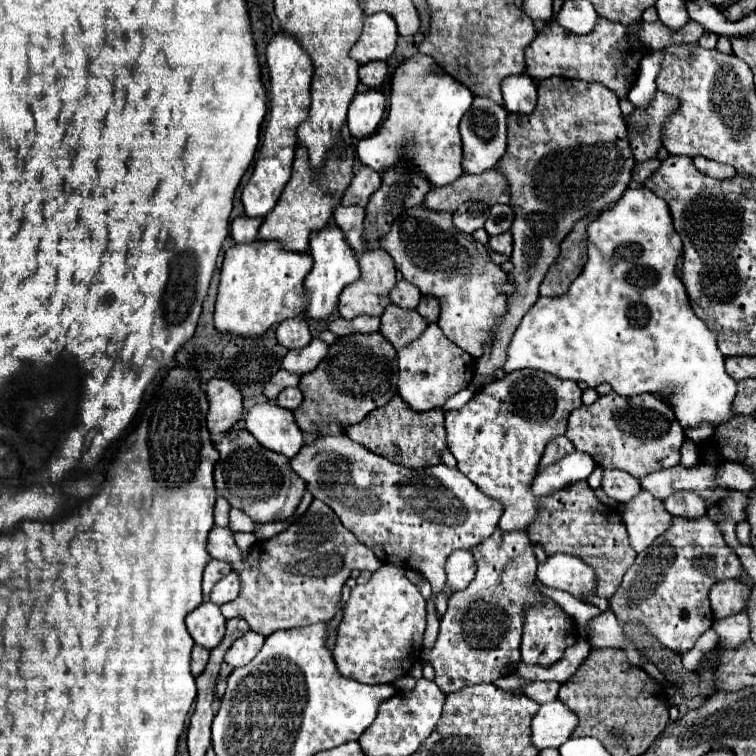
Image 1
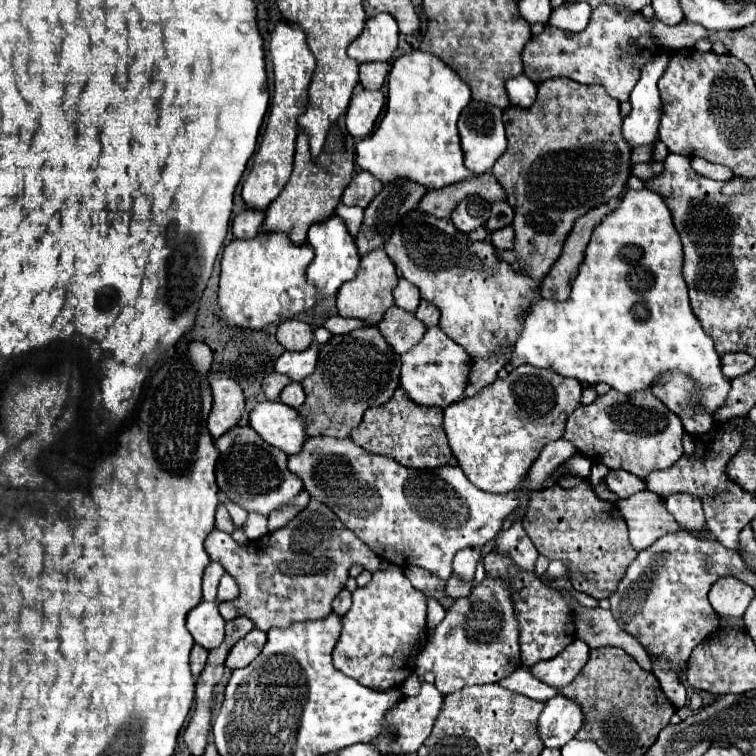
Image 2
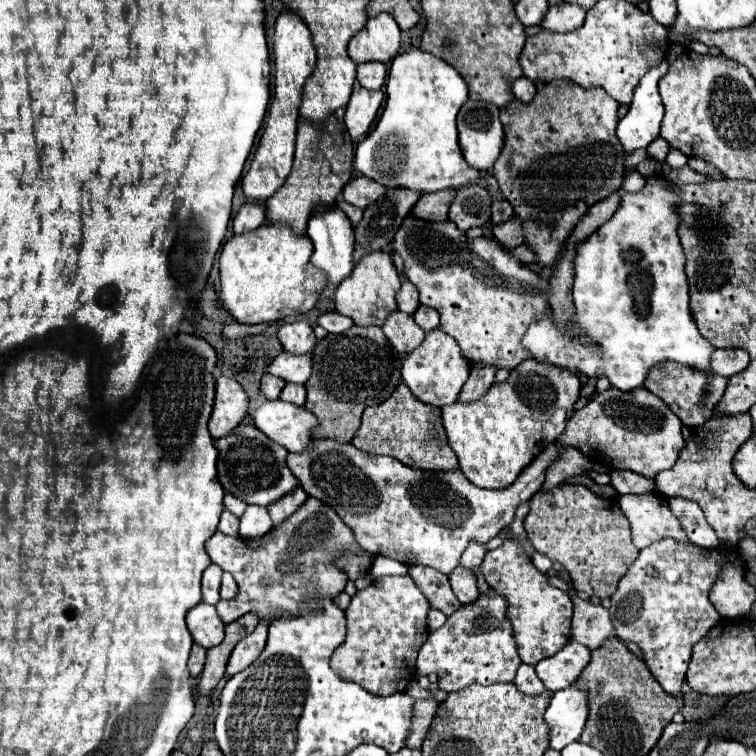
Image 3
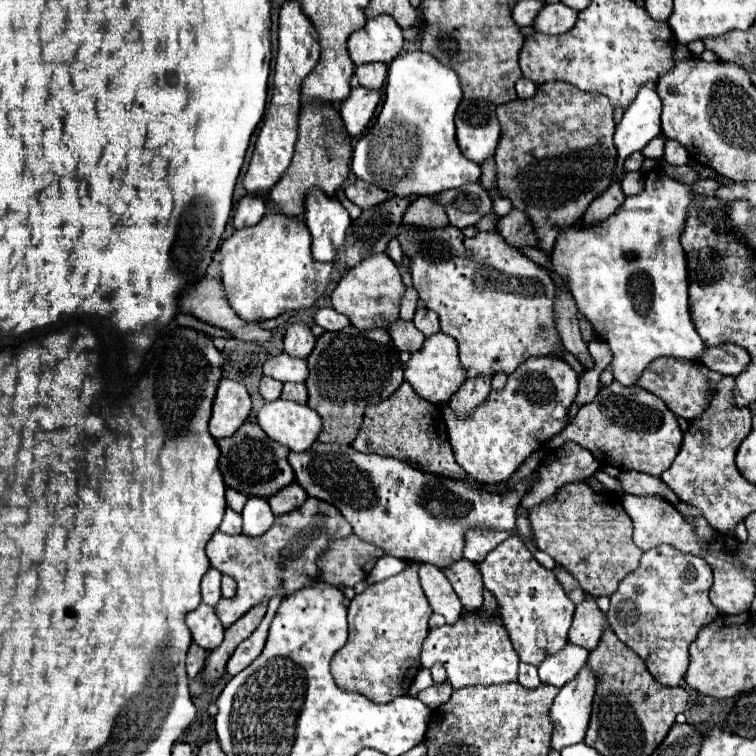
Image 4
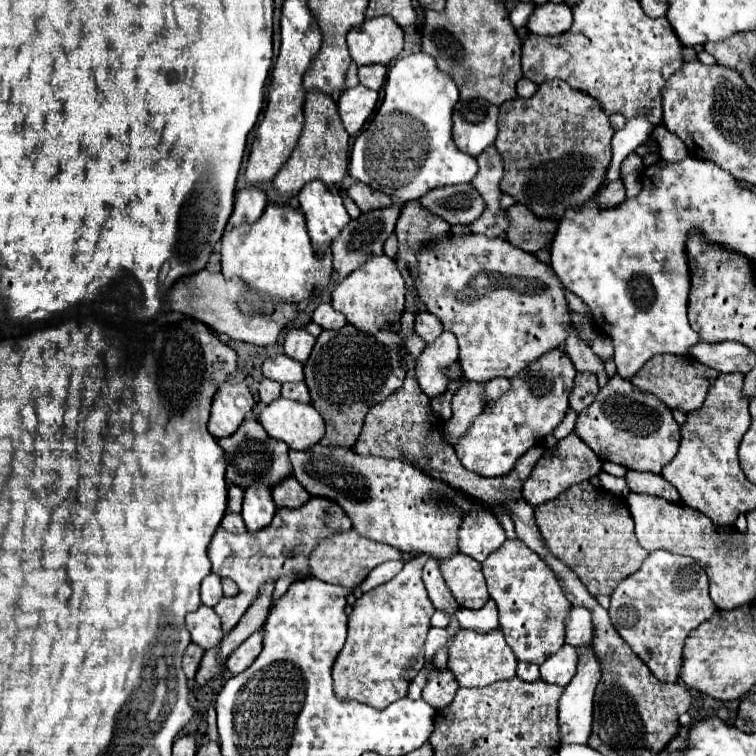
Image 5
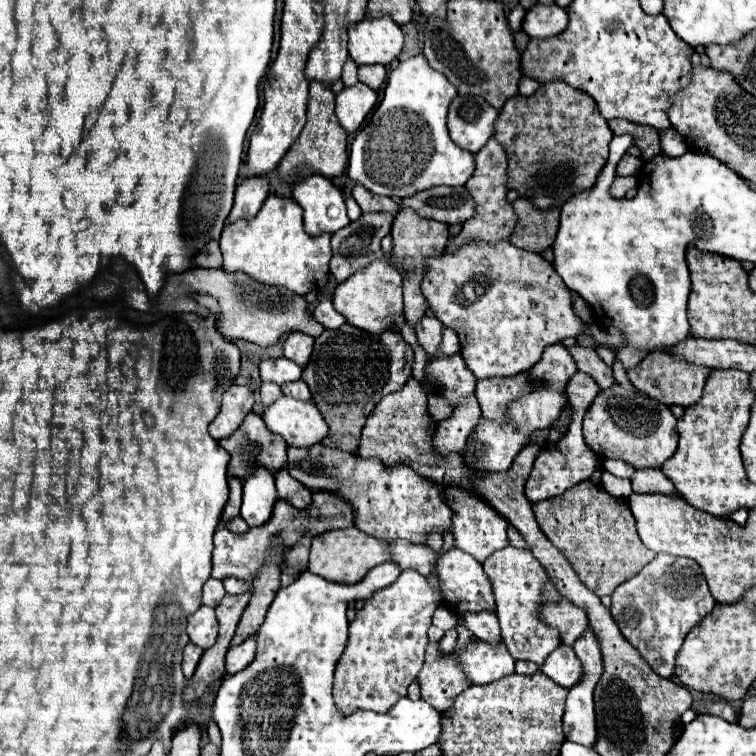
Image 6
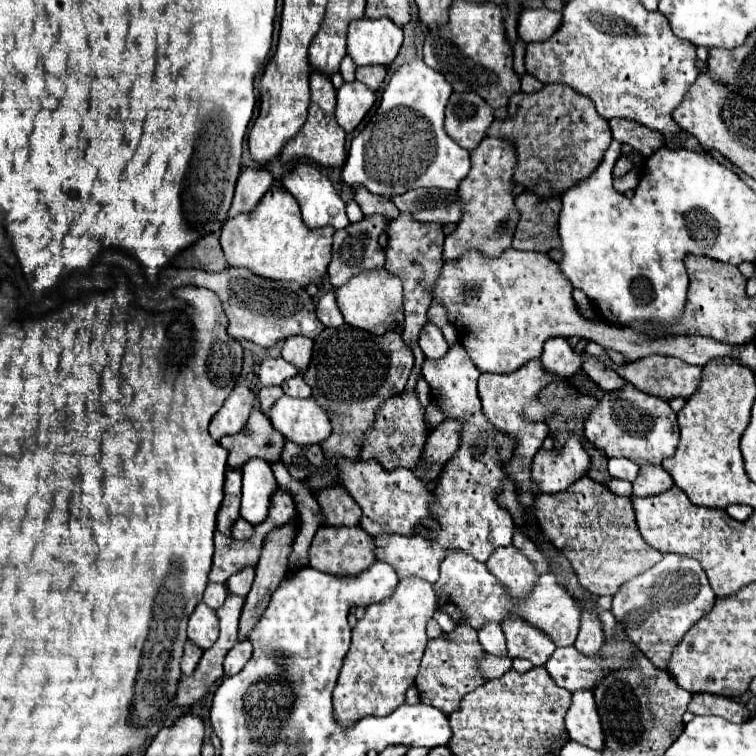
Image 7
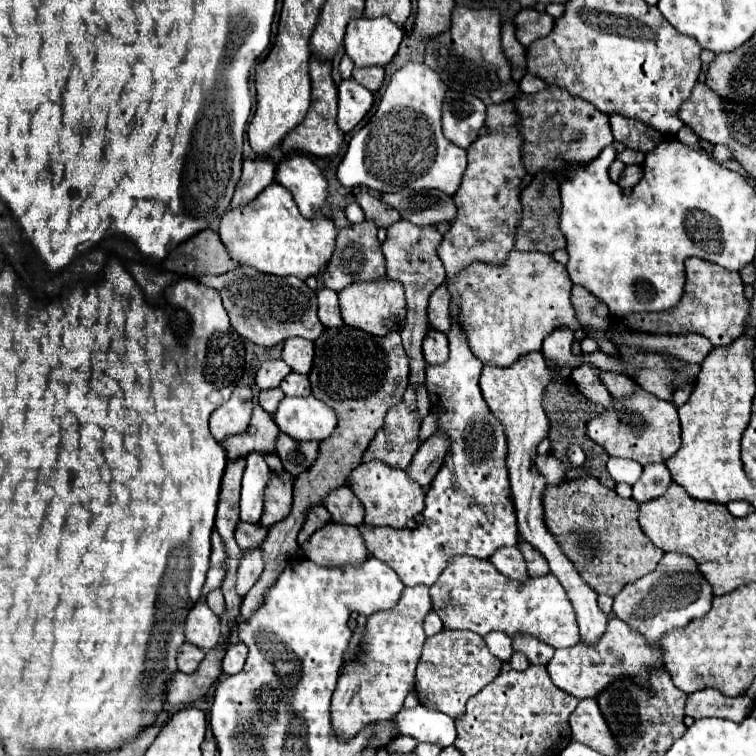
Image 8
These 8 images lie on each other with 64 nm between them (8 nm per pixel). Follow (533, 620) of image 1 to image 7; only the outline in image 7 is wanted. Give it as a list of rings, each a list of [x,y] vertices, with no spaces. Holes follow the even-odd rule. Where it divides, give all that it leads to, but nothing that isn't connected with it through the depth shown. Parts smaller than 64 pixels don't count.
[[[514,546],[496,550],[496,554],[488,558],[486,566],[504,586],[504,592],[514,600],[526,598],[528,592],[534,590],[536,580],[540,578],[540,574],[536,574],[534,570],[534,562]],[[516,612],[502,620],[502,630],[510,658],[526,658],[534,662],[534,666],[544,666],[556,650],[556,644],[552,642],[552,638],[548,638],[548,634],[544,634],[536,626],[530,626]]]

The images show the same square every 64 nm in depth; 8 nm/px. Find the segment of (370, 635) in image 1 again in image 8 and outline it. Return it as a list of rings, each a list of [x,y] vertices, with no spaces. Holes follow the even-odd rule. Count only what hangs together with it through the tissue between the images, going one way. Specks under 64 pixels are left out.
[[[404,586],[400,602],[392,610],[370,614],[364,626],[358,658],[346,662],[332,696],[332,726],[340,738],[352,738],[360,726],[390,720],[402,710],[406,694],[414,688],[414,674],[426,642],[424,618],[432,608],[428,586]]]

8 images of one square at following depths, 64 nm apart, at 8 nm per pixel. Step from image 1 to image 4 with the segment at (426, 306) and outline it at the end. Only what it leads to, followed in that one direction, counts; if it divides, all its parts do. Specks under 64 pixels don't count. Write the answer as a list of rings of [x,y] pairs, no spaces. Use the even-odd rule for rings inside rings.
[[[420,306],[416,310],[416,316],[414,316],[414,324],[416,328],[424,334],[424,336],[430,336],[430,334],[436,334],[440,332],[440,322],[438,322],[438,314]]]

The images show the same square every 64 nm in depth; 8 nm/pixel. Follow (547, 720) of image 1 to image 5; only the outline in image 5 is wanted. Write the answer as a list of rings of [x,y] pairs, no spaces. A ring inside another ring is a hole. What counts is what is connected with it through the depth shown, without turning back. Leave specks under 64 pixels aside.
[[[580,648],[578,672],[572,682],[564,688],[558,702],[558,728],[560,728],[560,744],[586,744],[592,730],[592,700],[594,690],[600,680],[600,666],[596,662],[592,648]]]

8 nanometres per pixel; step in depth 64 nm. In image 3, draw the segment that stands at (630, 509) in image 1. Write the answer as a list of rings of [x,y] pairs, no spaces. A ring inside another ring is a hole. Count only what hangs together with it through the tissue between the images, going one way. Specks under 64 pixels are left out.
[[[656,492],[620,496],[618,500],[624,516],[632,528],[632,542],[636,548],[646,548],[656,540],[674,538],[678,542],[688,540],[678,518],[670,512],[668,500]]]

